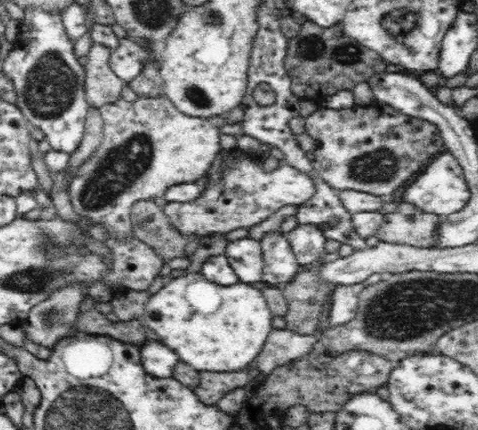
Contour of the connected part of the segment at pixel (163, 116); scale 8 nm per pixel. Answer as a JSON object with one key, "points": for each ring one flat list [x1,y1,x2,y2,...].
{"points":[[164,95,157,98,138,96,135,102,120,100,115,104,105,104,99,108,104,122,103,140,96,148,94,156,88,158,70,180,69,196,74,211,83,220,105,224,111,232,117,234,119,242,135,238,131,211,137,202,162,197,170,187,199,180,211,171,215,156,222,152,219,145,219,128,225,124,225,115,201,118,183,114]]}

